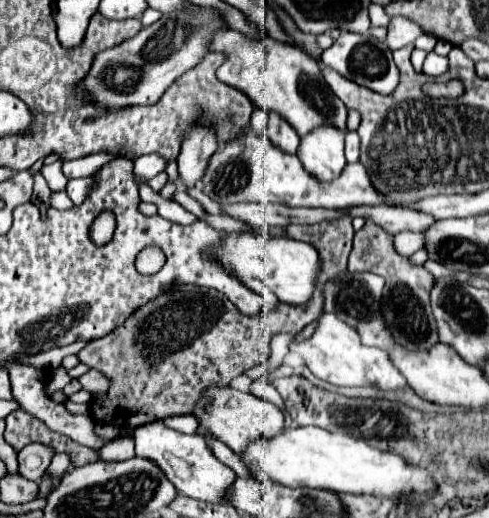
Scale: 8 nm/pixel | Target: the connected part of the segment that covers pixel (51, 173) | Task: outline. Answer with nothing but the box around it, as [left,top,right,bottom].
[41,159,67,191]

